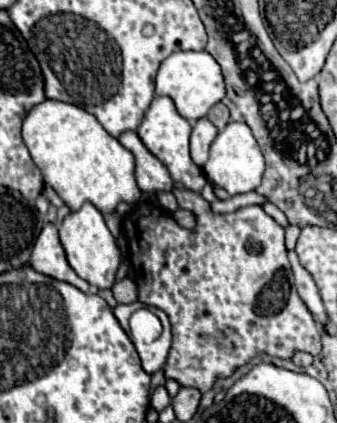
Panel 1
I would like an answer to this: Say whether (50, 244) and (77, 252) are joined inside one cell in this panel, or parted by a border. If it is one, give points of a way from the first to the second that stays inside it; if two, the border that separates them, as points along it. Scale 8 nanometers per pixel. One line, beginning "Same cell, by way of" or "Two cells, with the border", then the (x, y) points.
Two cells, with the border (58, 226), (60, 242), (64, 247), (70, 266), (72, 266), (74, 272), (80, 278), (87, 280), (93, 289)

